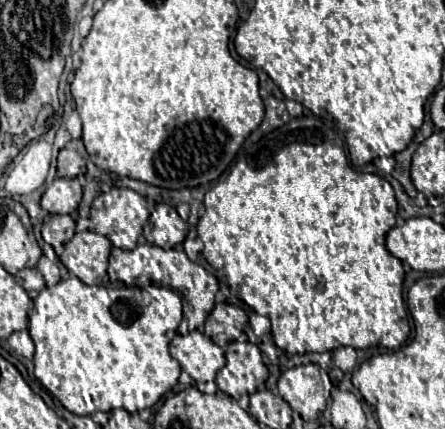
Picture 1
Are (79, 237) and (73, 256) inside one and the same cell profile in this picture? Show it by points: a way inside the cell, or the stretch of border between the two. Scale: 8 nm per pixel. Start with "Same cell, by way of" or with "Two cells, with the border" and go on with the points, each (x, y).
Same cell, by way of (72, 247)

